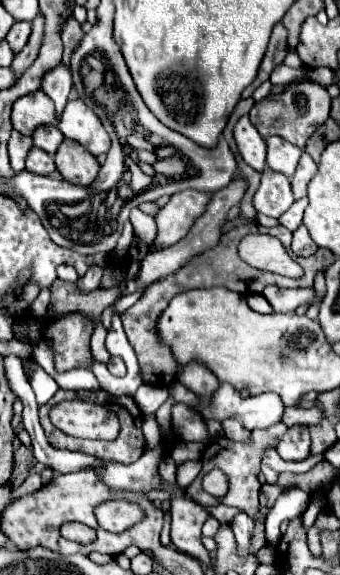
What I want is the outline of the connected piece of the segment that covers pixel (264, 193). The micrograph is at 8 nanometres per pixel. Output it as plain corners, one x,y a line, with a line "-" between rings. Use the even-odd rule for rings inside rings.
266,168
262,172
262,182
254,194
254,208
264,216
280,218
292,202
294,196
290,190
290,180
284,174

